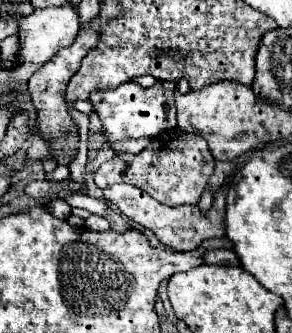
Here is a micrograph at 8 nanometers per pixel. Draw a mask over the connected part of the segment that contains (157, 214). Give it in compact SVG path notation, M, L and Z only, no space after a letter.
M227 178L225 184L217 190L213 206L205 214L199 212L197 206L175 206L175 208L165 206L131 184L113 184L111 188L105 188L105 200L115 204L123 216L131 218L133 222L137 222L143 228L149 228L159 238L161 244L165 244L177 252L189 252L189 250L199 248L199 244L209 238L225 236L225 228L223 228L225 226L225 196L227 196L229 184L231 184L231 178Z

